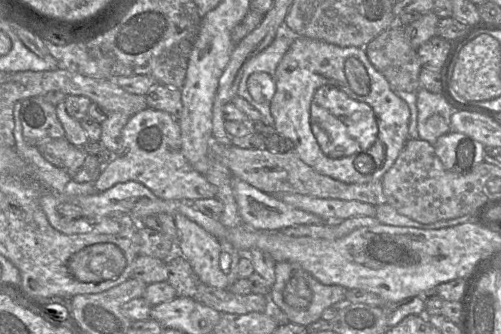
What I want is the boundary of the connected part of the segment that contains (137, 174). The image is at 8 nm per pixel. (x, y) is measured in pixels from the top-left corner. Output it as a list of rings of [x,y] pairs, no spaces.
[[[150,107],[130,117],[122,130],[121,145],[95,181],[99,192],[118,183],[136,181],[147,187],[158,198],[189,202],[215,198],[216,187],[205,175],[196,171],[182,153],[181,130],[178,121],[165,112]]]

